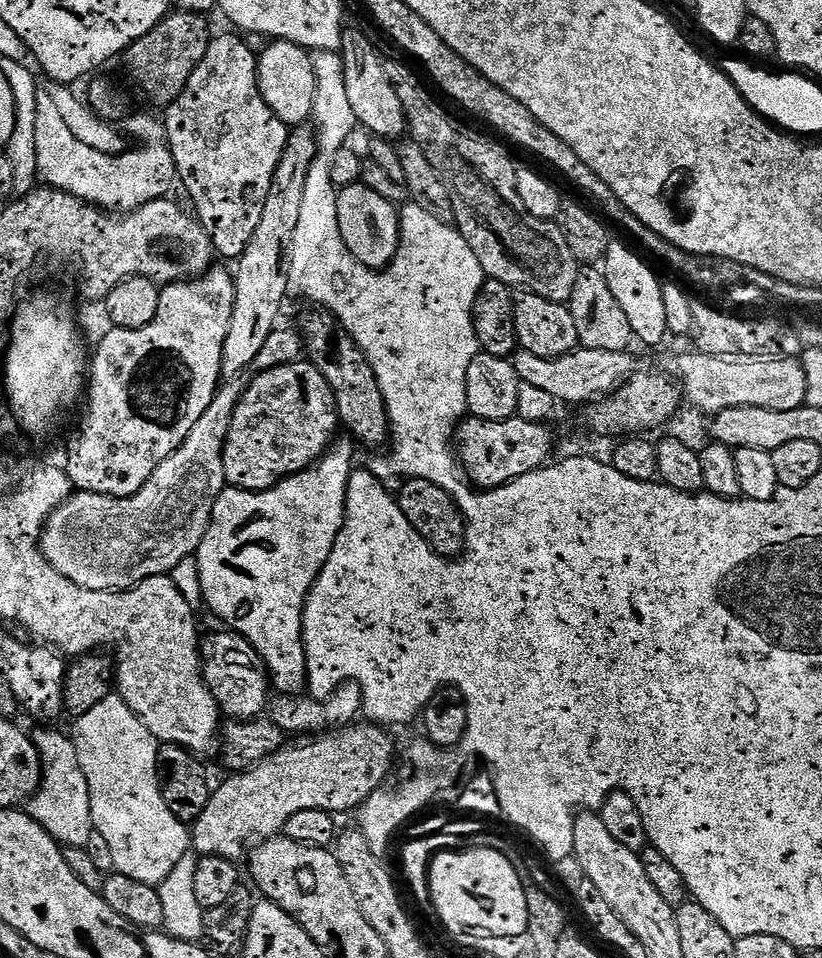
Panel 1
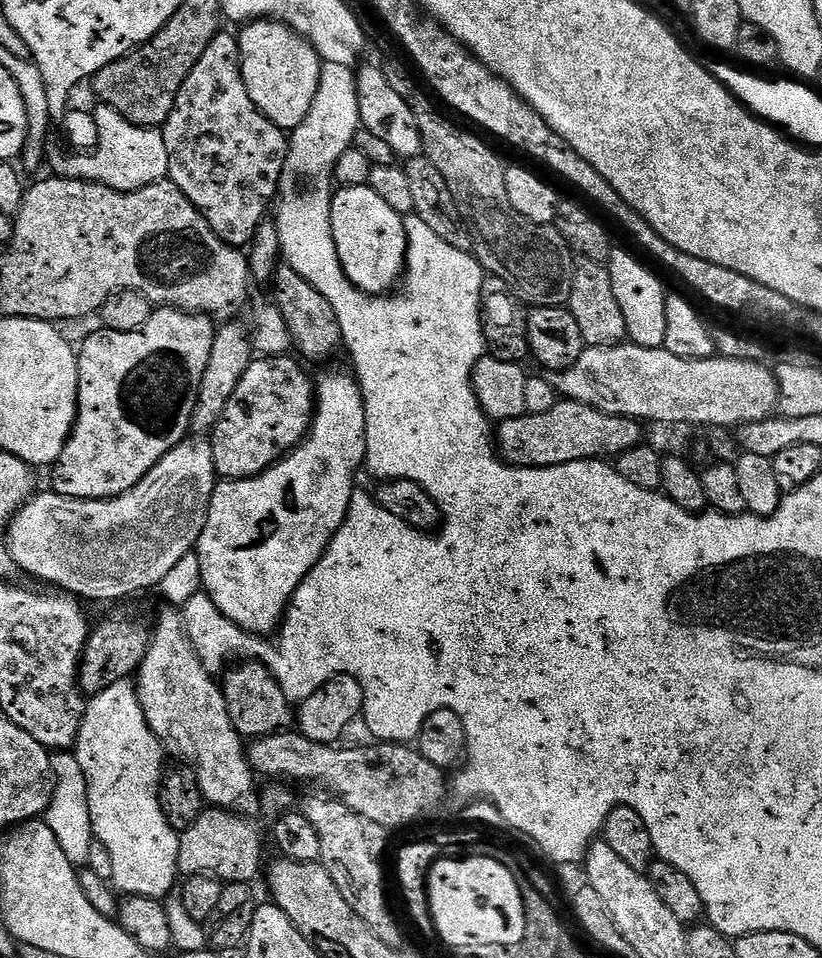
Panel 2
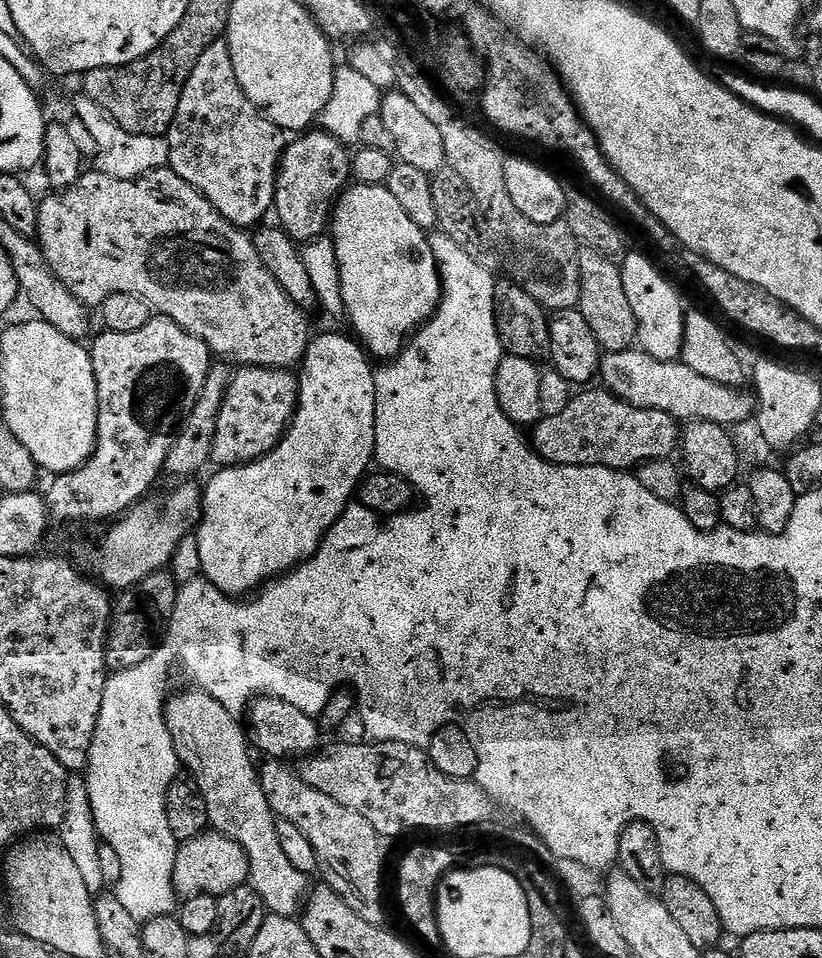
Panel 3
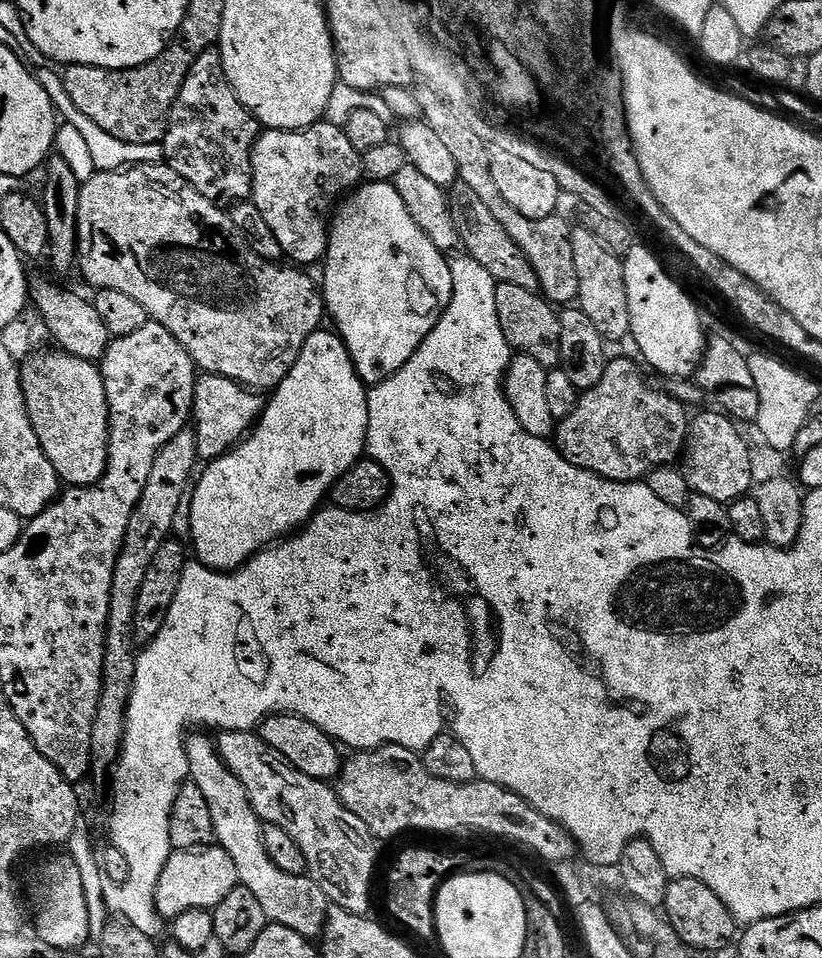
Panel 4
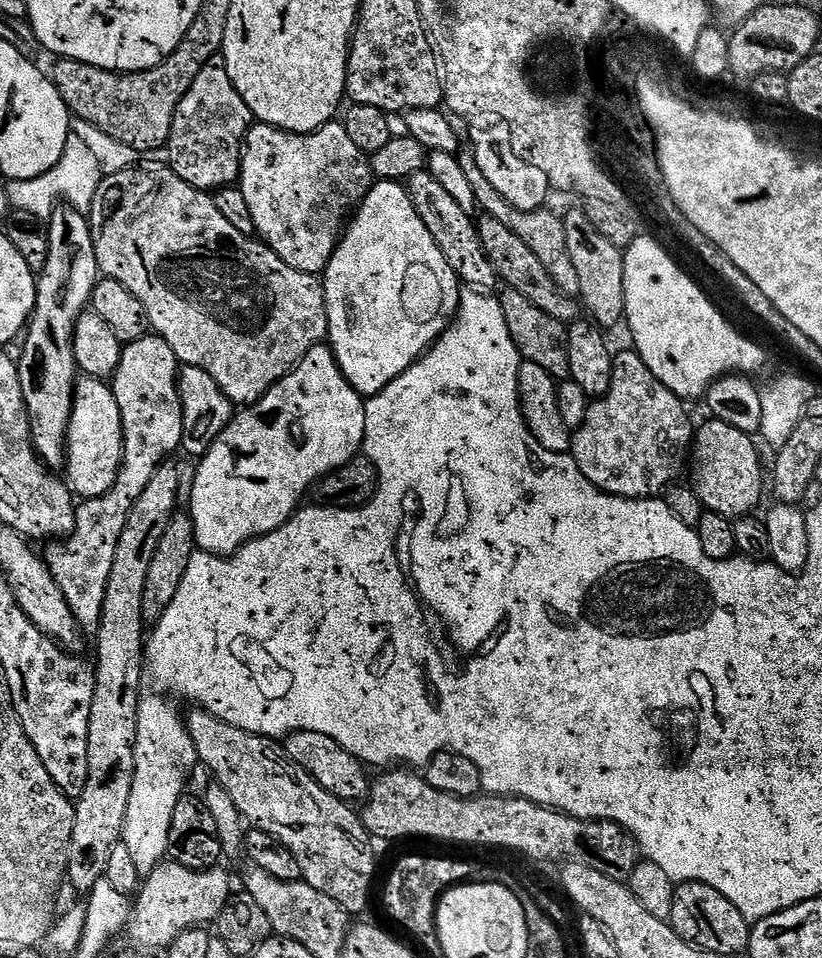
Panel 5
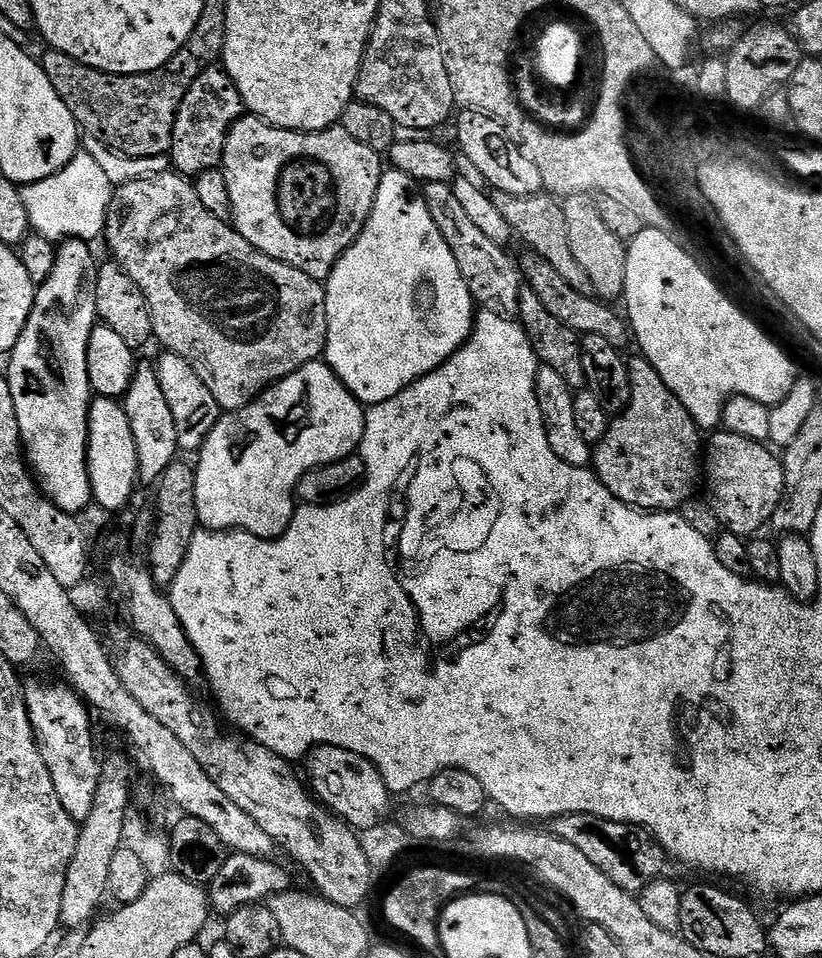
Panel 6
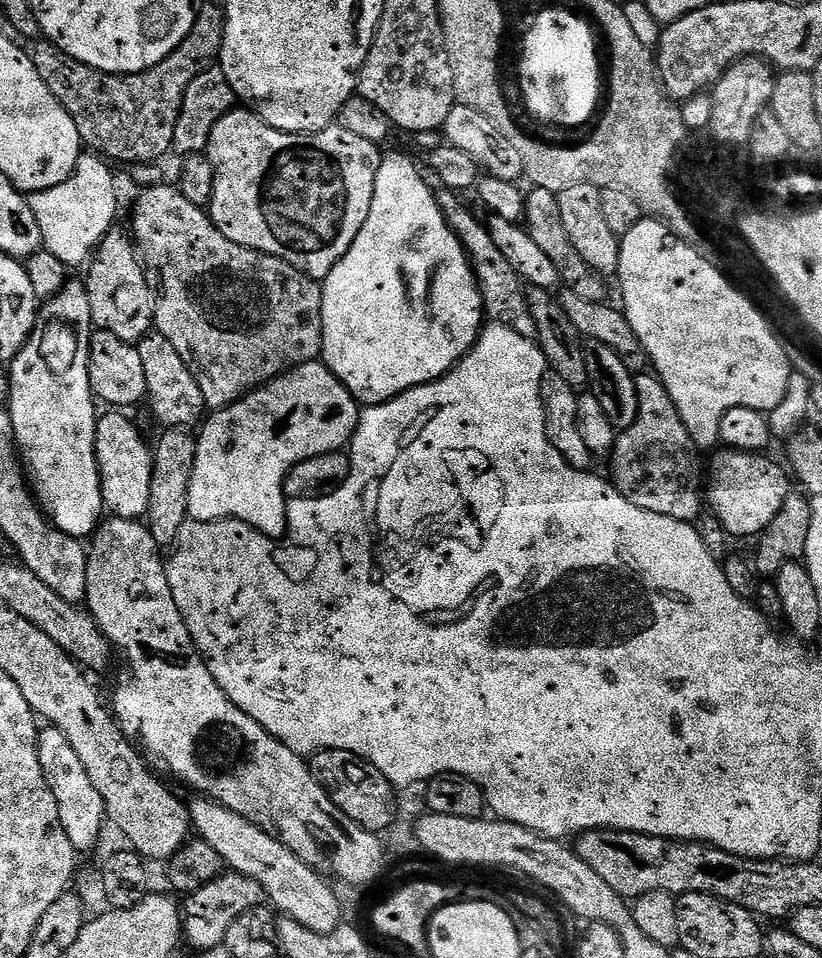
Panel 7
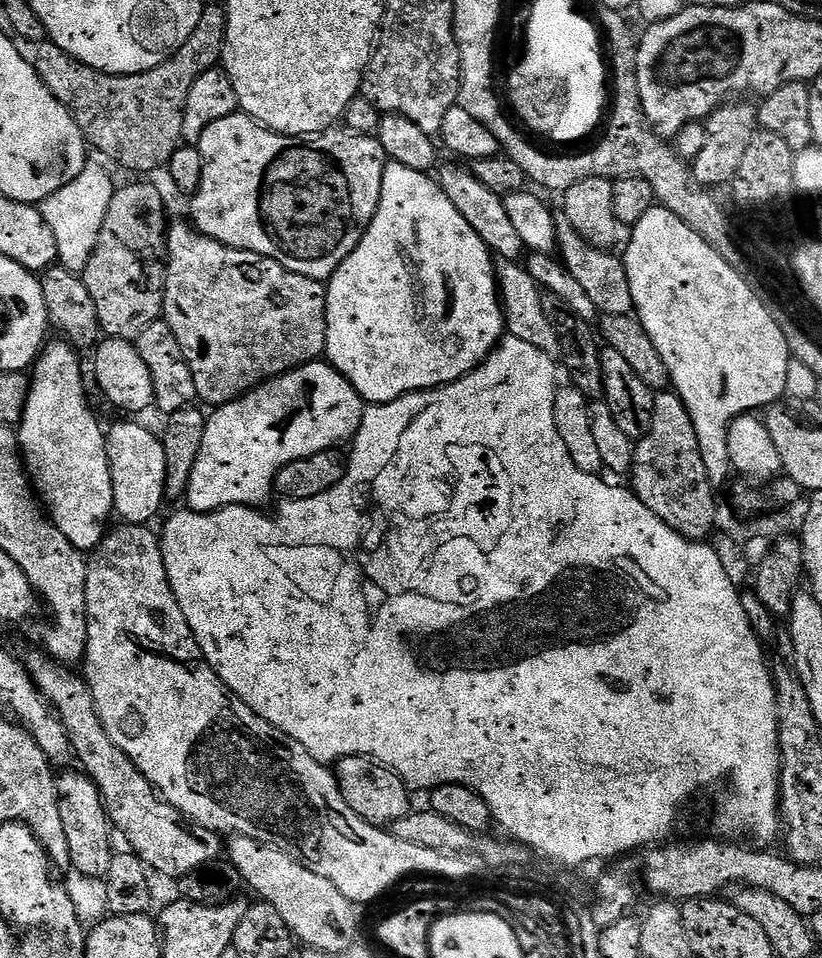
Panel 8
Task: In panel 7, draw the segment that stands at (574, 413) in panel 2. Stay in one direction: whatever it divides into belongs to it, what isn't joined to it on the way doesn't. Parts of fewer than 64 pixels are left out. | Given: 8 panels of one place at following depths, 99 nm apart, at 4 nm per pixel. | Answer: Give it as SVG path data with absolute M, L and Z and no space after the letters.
M655 374L636 376L638 386L638 418L634 426L617 435L610 453L611 483L642 510L662 514L666 518L696 522L706 512L706 464L700 461L702 450L690 438L674 398Z

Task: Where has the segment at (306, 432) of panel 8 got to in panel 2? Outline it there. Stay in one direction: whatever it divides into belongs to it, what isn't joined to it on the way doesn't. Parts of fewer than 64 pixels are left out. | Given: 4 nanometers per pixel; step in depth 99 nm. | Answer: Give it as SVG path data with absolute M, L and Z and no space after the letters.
M332 372L329 376L324 376L314 388L316 400L316 411L310 429L310 435L305 439L299 448L288 453L283 460L267 468L260 476L251 476L245 480L226 480L221 479L217 483L212 501L210 502L210 514L206 518L206 526L202 530L200 540L195 546L194 553L198 561L201 562L201 582L203 591L218 606L218 610L230 622L234 622L240 628L257 636L267 637L279 629L288 605L292 603L292 595L298 590L301 582L308 577L314 570L314 566L324 557L328 551L332 540L338 534L338 530L343 526L344 520L348 517L348 507L352 501L353 492L357 491L356 471L363 469L366 464L368 451L366 450L366 410L364 409L364 394L360 391L360 381L355 375L347 376L344 372Z

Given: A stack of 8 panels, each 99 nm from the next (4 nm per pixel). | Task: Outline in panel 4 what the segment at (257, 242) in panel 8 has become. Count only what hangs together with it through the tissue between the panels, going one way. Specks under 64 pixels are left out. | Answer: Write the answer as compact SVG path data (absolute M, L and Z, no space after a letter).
M321 122L311 124L309 128L299 128L297 132L268 130L252 148L251 203L262 210L262 218L266 218L270 230L274 230L274 238L278 238L278 246L282 246L284 256L292 259L289 261L296 266L319 265L328 255L328 230L338 201L351 193L361 180L362 154L350 146L350 138L346 138L343 127L338 124Z

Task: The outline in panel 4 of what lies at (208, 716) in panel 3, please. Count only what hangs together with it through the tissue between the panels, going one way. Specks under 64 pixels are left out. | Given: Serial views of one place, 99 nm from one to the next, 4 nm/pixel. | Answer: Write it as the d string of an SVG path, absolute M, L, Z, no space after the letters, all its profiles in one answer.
M200 734L189 735L184 746L188 755L188 775L191 783L196 784L198 790L202 790L202 794L206 797L206 806L210 806L210 818L214 818L215 843L224 848L226 854L230 854L230 858L234 858L234 870L238 870L240 884L246 890L250 890L250 894L254 894L254 898L258 898L262 910L266 910L268 921L286 926L290 930L294 930L294 934L302 934L309 938L319 937L324 931L324 919L328 916L330 907L327 894L316 885L316 881L311 876L286 874L282 870L278 870L278 866L274 866L270 854L266 854L264 845L265 825L259 814L250 806L246 786L242 786L242 782L238 782L236 775L229 770L226 762L220 757L215 739L211 735L208 735L209 737L196 735Z

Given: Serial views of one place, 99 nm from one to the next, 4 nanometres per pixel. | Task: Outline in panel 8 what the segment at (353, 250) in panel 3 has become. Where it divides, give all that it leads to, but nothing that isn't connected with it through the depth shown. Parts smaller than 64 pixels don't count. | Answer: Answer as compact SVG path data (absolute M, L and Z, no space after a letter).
M385 163L378 210L370 226L364 231L364 237L360 239L356 249L340 263L331 280L327 281L326 291L328 293L326 302L327 363L337 368L348 379L350 386L354 386L360 399L369 405L389 404L411 392L427 392L430 388L440 388L444 384L453 384L456 380L461 380L463 376L475 370L506 335L504 309L496 286L496 266L492 253L484 245L482 238L474 234L474 226L470 226L470 222L466 222L466 218L458 214L454 202L446 198L439 183L429 173L410 170L410 166Z

